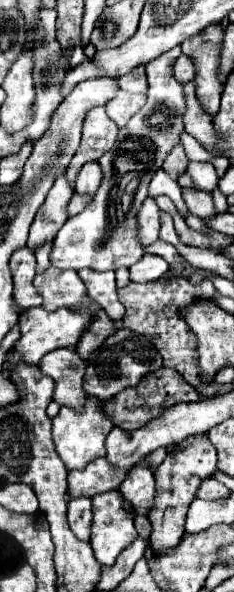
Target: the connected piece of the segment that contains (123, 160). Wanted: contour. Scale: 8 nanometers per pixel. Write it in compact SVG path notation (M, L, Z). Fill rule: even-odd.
M175 46L171 50L167 50L165 54L161 54L159 58L151 60L145 68L147 68L147 80L149 80L149 92L147 92L147 102L145 106L127 122L127 126L123 126L119 130L119 136L113 144L113 148L109 152L105 152L99 158L101 170L103 170L103 180L99 190L95 192L93 200L85 206L83 212L79 212L77 216L69 218L63 228L59 230L59 234L53 240L53 250L51 250L51 264L57 268L73 268L73 270L81 270L81 268L91 268L91 270L117 270L121 266L129 268L133 264L137 264L143 256L145 256L145 248L143 244L137 240L137 212L143 204L143 200L147 198L147 190L149 190L149 182L155 174L155 170L161 168L163 160L167 158L167 154L171 152L171 148L179 142L179 134L183 132L183 112L185 112L185 96L183 96L183 88L181 84L173 78L173 64L175 60L181 56L181 48Z

